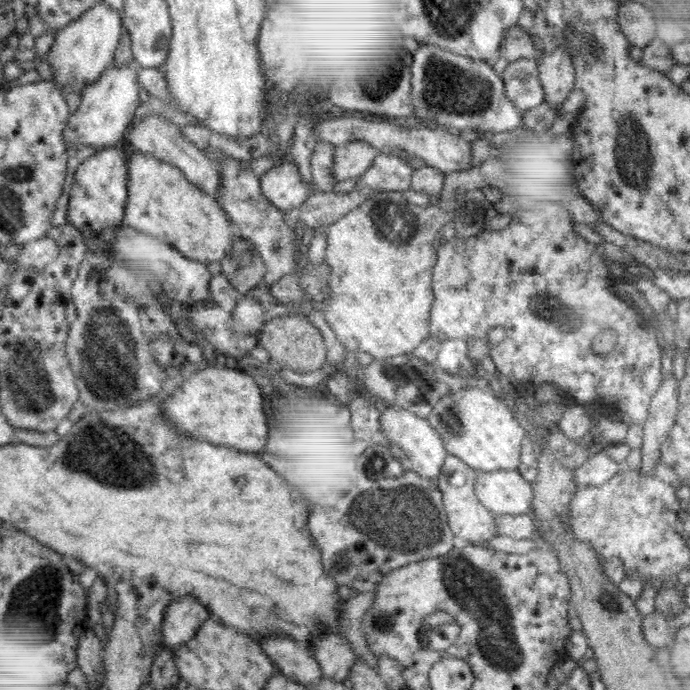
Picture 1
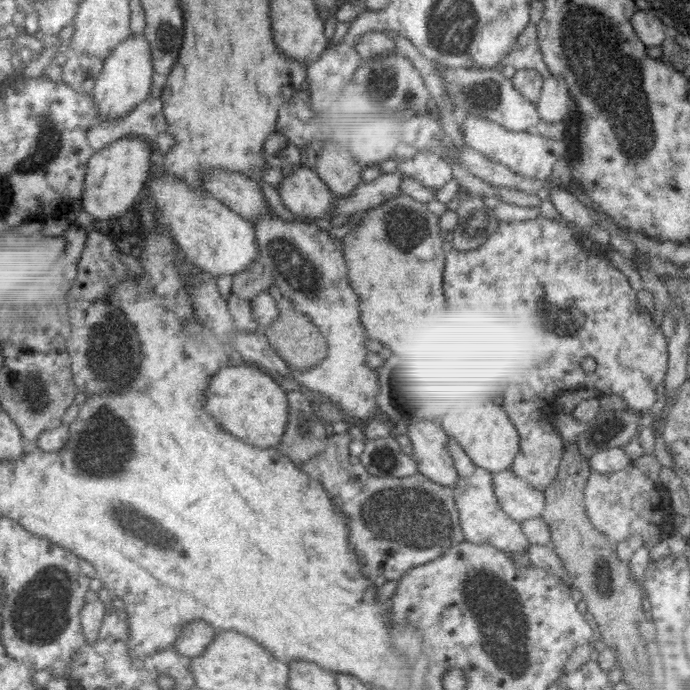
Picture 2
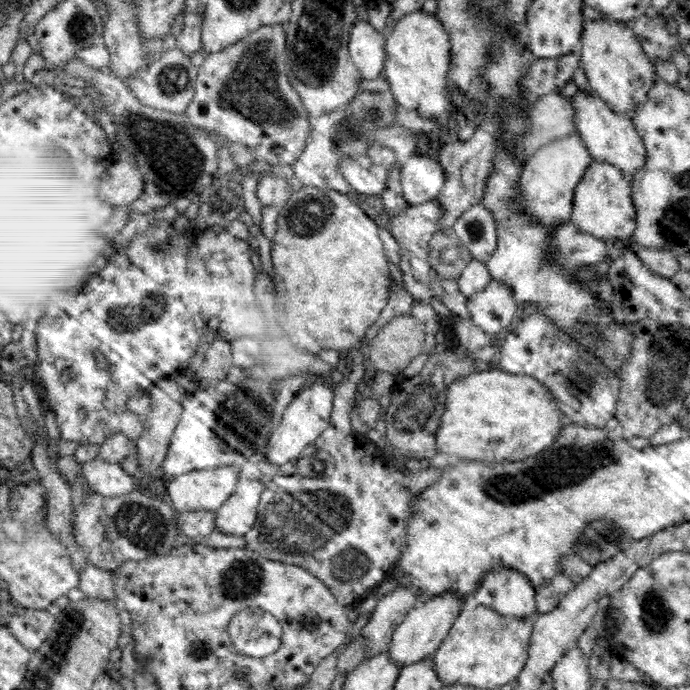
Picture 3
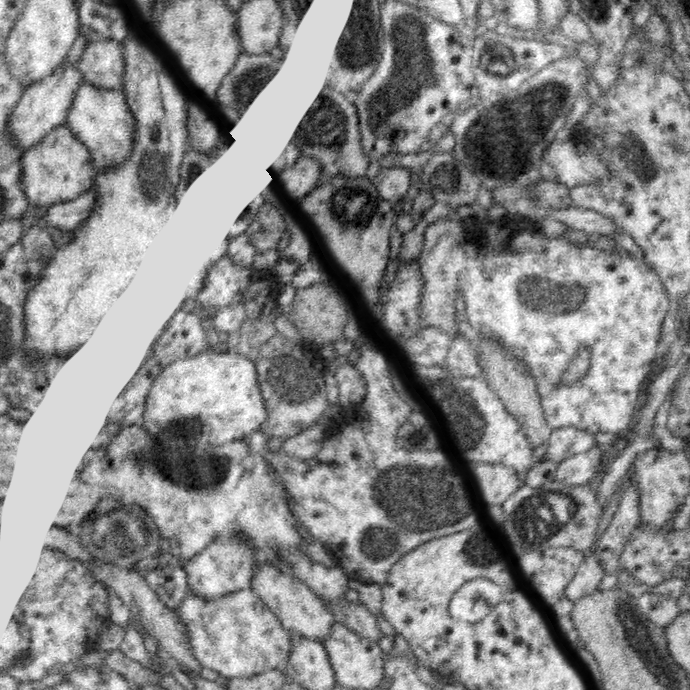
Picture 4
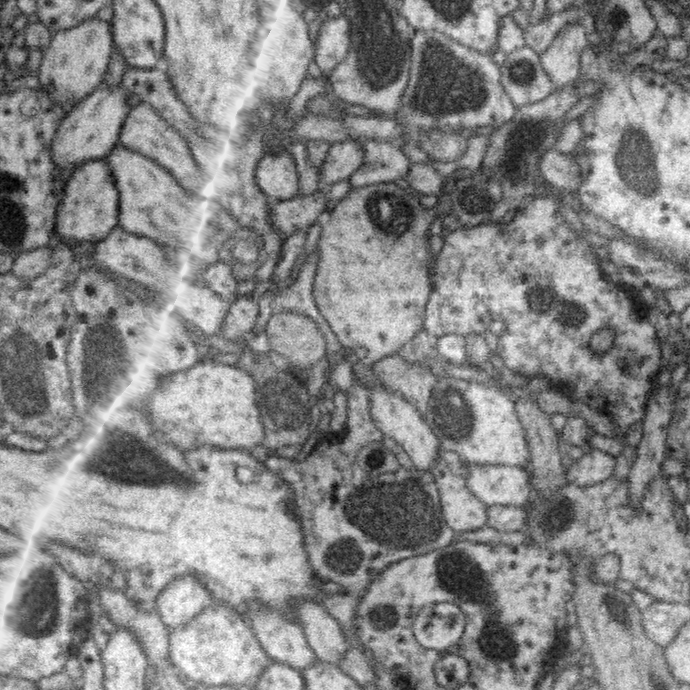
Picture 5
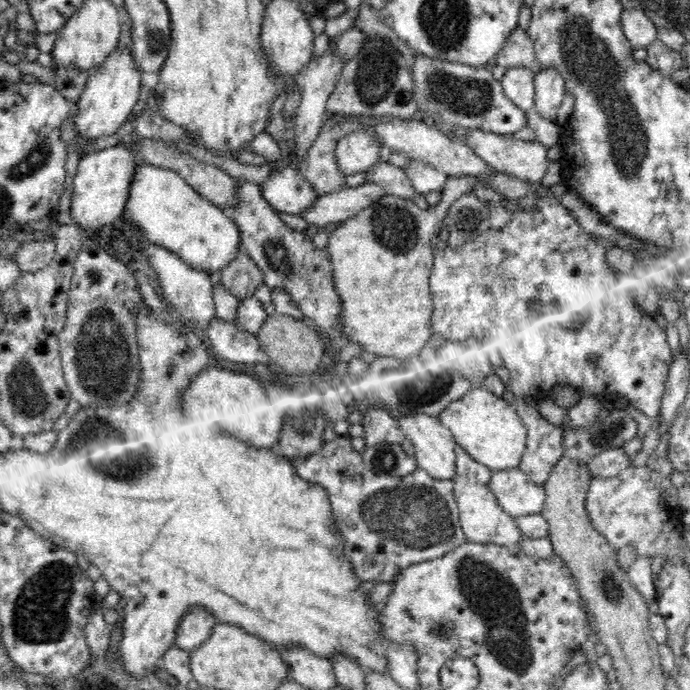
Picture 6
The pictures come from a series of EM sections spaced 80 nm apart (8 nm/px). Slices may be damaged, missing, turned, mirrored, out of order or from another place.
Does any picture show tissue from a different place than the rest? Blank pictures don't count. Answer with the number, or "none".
none

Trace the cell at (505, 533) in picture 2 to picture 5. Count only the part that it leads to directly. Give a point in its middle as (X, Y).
(463, 512)

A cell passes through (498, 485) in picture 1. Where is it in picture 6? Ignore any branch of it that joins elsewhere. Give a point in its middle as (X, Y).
(518, 495)

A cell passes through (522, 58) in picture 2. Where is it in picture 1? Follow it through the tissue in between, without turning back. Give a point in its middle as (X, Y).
(518, 44)

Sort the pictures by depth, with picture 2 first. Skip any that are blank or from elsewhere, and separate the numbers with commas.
2, 6, 1, 5, 3, 4

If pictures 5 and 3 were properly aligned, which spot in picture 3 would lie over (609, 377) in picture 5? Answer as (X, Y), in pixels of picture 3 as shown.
(83, 383)

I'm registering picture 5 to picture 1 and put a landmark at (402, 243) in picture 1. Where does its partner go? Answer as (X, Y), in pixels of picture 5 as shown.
(405, 237)

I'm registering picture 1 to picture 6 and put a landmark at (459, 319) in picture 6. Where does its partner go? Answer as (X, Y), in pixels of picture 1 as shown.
(465, 317)

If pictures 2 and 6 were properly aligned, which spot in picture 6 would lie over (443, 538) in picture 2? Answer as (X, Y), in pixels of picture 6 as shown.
(449, 536)

